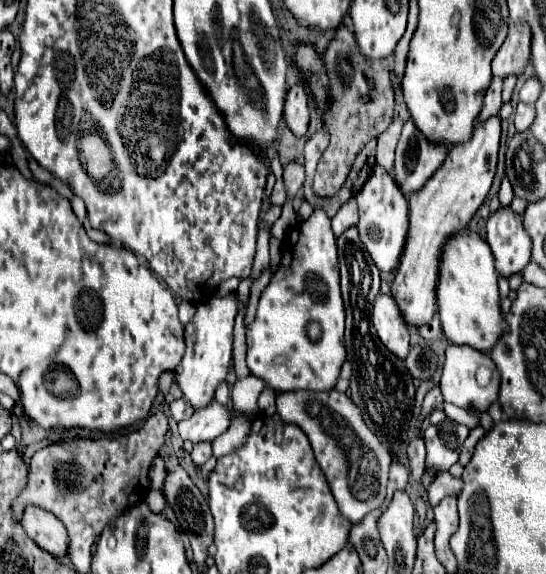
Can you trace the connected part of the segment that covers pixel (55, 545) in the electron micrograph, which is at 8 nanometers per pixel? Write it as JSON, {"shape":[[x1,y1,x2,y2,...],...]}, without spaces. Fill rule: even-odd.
{"shape":[[26,506,22,512,22,526,26,534,46,552,54,556,64,556,66,546,68,546,68,534,66,528,58,518,54,518,50,512,36,508,36,506]]}

